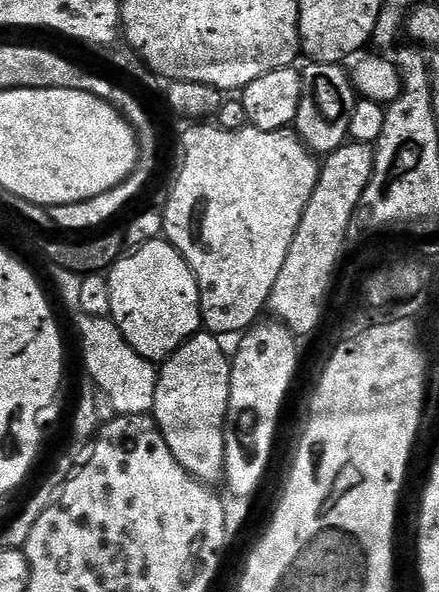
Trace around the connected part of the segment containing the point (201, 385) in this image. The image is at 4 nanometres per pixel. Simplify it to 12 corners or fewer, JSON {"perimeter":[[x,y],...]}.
{"perimeter":[[202,330],[160,365],[151,415],[210,486],[225,474],[230,353]]}

